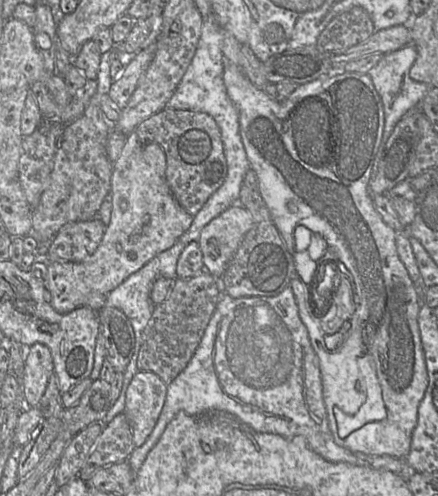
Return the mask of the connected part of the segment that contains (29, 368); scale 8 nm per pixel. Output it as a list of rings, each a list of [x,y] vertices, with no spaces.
[[[41,343],[31,345],[25,359],[23,375],[23,392],[29,406],[39,408],[52,374],[54,364],[49,348]]]

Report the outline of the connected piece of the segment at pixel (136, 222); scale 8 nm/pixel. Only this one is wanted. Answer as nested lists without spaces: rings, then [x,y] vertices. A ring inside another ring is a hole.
[[[136,132],[126,136],[121,154],[112,165],[111,218],[96,251],[81,262],[47,263],[45,286],[55,311],[66,314],[84,306],[91,293],[107,295],[188,230],[193,216],[175,199],[165,170],[165,153],[158,144],[141,142]]]

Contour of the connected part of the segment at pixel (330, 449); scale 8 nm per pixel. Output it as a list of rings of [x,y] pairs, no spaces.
[[[290,286],[273,297],[233,298],[226,292],[219,294],[215,311],[188,366],[166,385],[166,400],[155,428],[142,446],[135,447],[127,460],[134,473],[141,468],[166,426],[177,414],[198,415],[208,411],[230,413],[260,432],[302,439],[312,451],[331,463],[345,462],[387,470],[405,480],[416,473],[405,459],[388,455],[353,453],[335,442],[323,400],[320,361],[311,345],[307,328],[300,319],[296,299]]]

